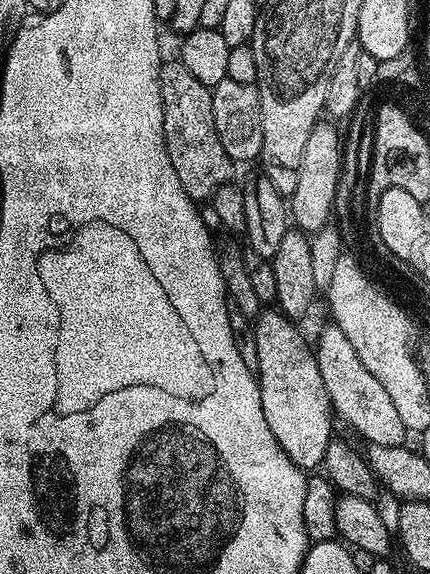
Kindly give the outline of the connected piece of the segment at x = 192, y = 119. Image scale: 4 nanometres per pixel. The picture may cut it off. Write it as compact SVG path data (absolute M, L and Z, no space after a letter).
M172 60L164 61L159 68L159 87L161 88L161 100L163 101L163 131L165 132L165 144L169 152L169 160L173 160L173 169L177 171L177 180L181 180L181 188L190 198L207 200L210 194L215 194L231 178L231 173L237 170L236 163L221 145L221 136L217 136L217 124L213 124L213 100L211 99L211 87L201 84L196 80L189 68L185 68L182 62Z

